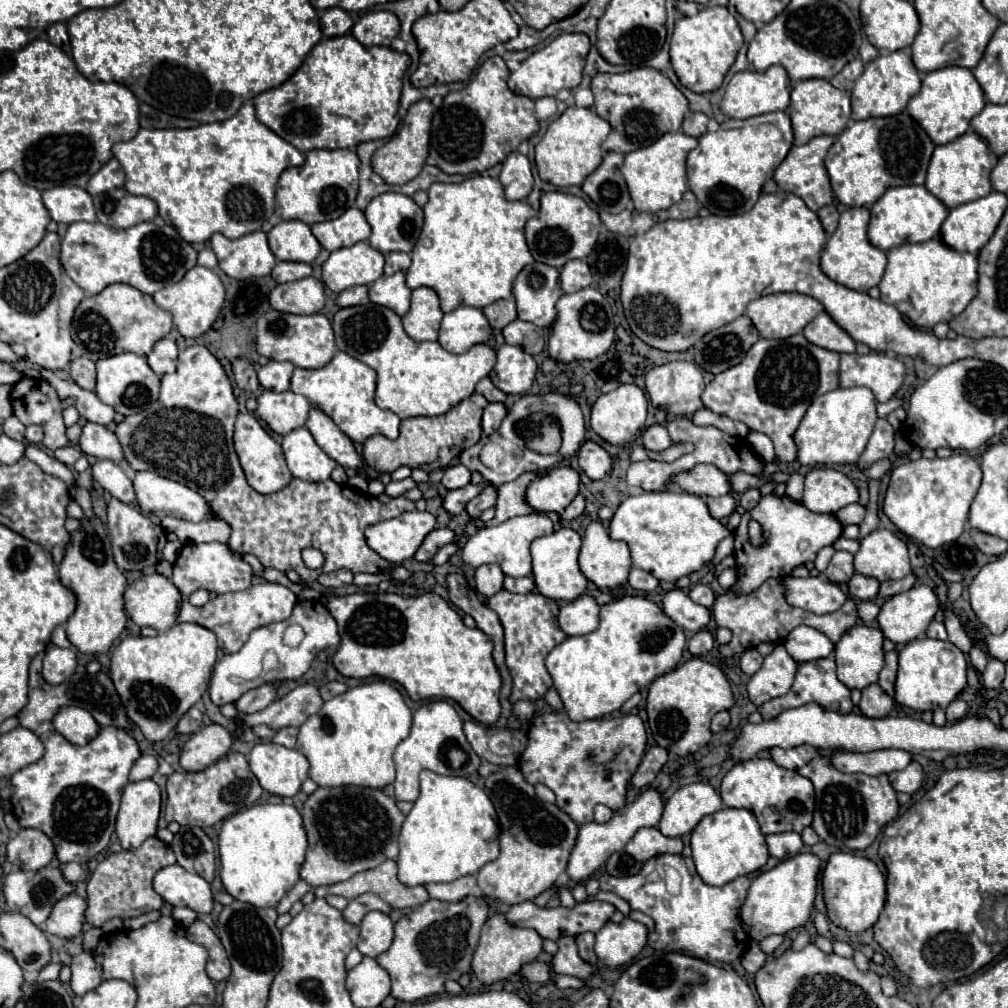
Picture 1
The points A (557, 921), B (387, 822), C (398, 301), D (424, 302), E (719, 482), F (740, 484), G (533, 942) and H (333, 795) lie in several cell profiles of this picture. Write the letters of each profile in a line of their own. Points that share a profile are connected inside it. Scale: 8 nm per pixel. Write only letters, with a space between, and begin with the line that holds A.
A
B H
C
D
E
F
G

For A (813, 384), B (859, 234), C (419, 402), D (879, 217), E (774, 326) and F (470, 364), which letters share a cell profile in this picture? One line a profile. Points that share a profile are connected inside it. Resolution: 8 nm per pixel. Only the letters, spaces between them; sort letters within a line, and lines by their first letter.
A
B
C F
D
E

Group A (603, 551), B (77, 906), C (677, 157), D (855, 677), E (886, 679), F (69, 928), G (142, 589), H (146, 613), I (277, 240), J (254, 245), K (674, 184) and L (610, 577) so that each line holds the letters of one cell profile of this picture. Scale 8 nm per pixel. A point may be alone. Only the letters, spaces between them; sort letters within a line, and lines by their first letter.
A L
B F
C K
D
E
G H
I
J

